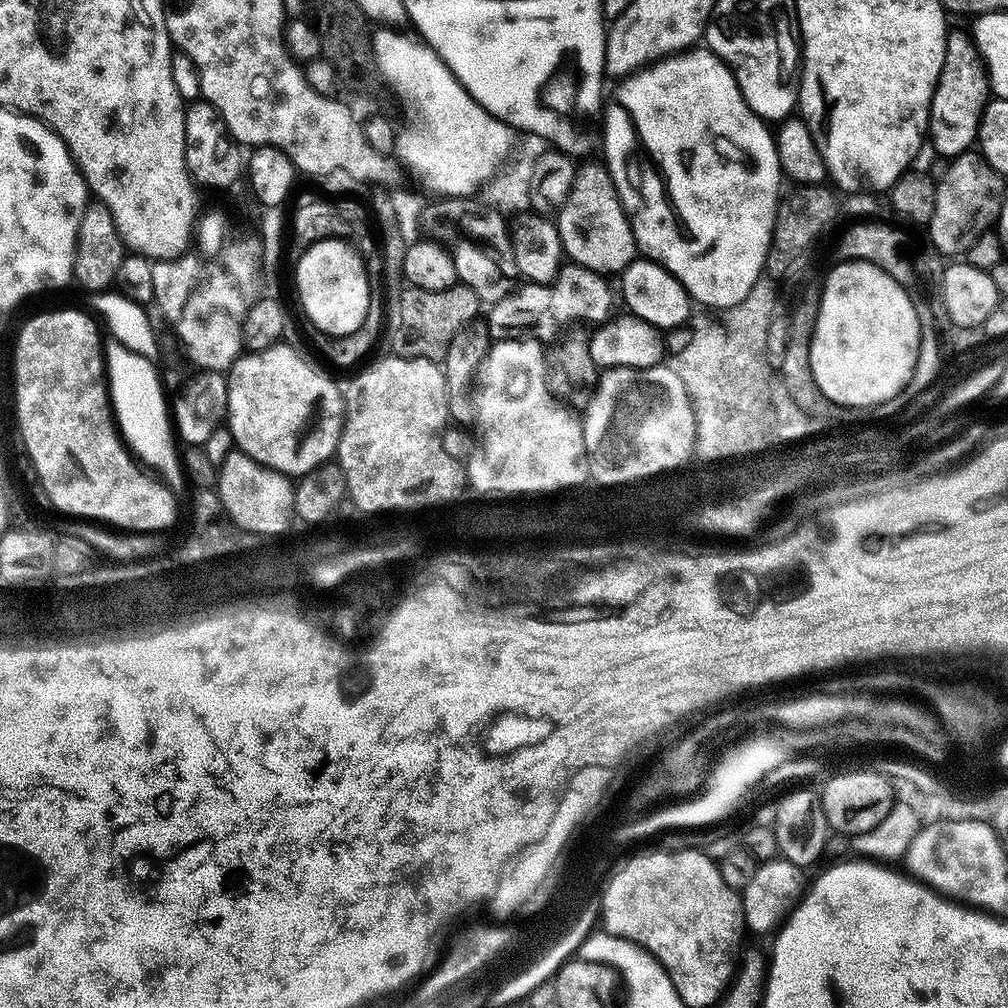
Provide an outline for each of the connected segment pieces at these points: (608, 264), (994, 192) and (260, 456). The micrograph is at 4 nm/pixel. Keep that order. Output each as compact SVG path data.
M600 162L582 164L584 163L577 167L573 185L570 186L565 202L559 207L554 220L563 255L571 263L580 264L592 272L620 274L638 256L628 215L624 213L618 190L607 167Z
M976 150L951 157L949 164L952 165L938 176L934 218L930 218L926 232L942 255L960 258L974 246L974 238L989 231L999 221L1002 202L1006 199L1006 180Z
M277 342L261 352L245 351L227 369L226 427L232 432L239 451L289 478L299 478L335 457L344 425L344 394L341 385L336 385L326 373L319 372L284 343Z

